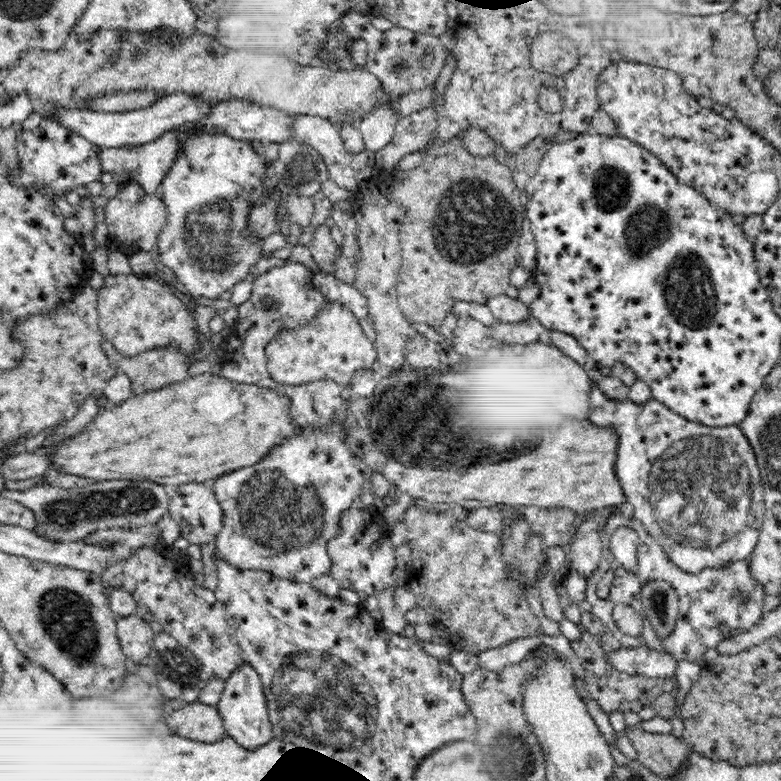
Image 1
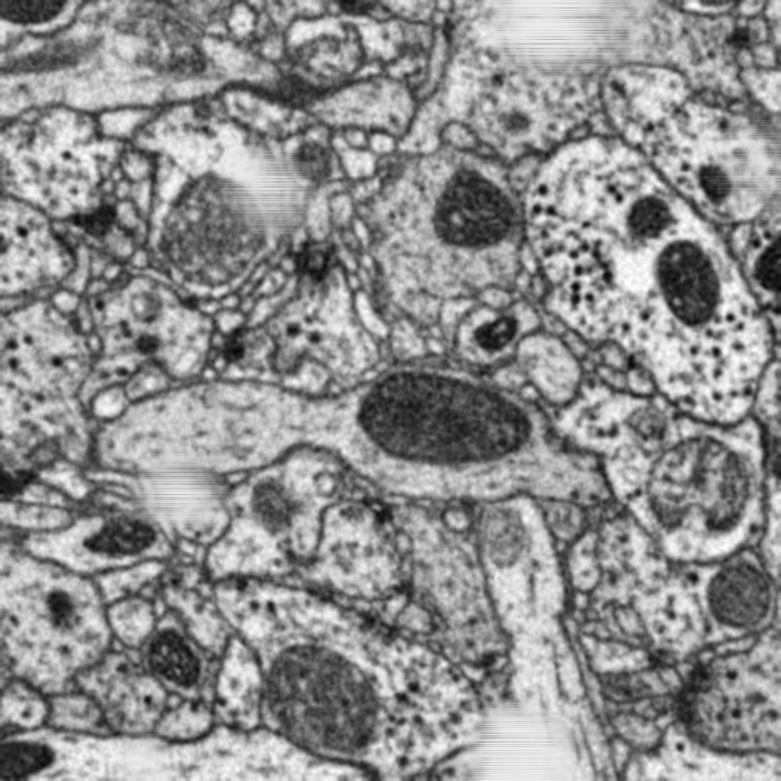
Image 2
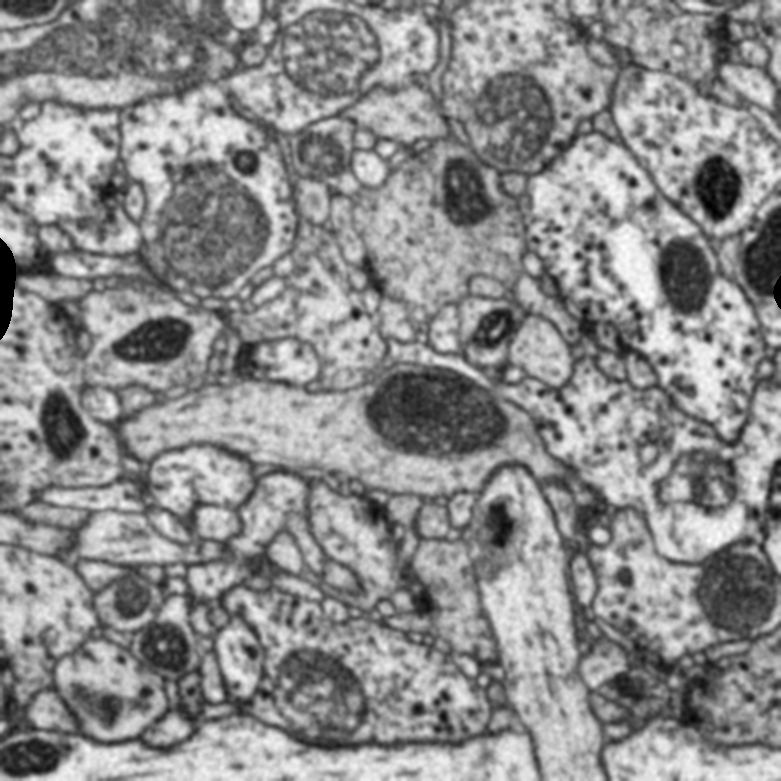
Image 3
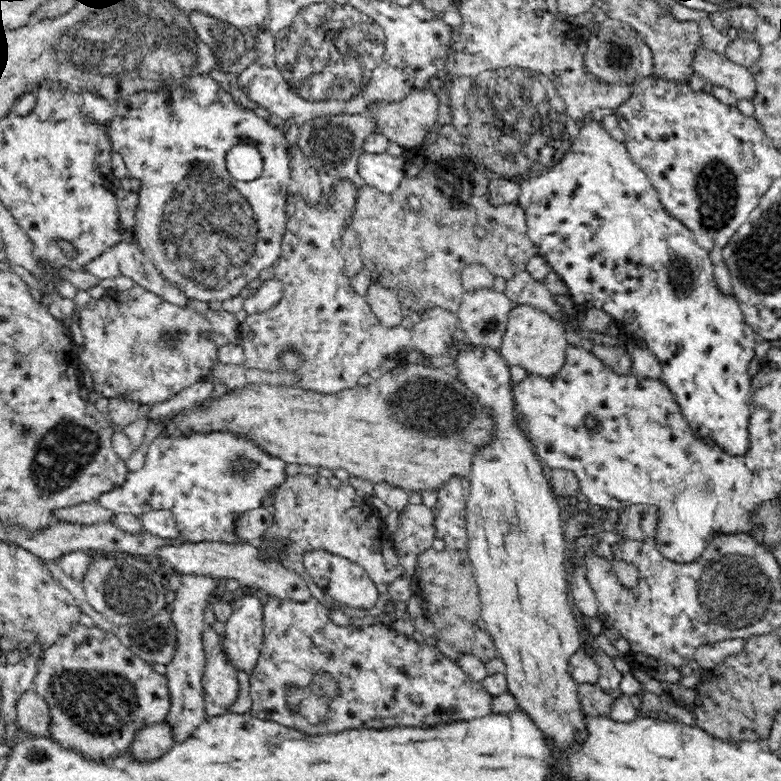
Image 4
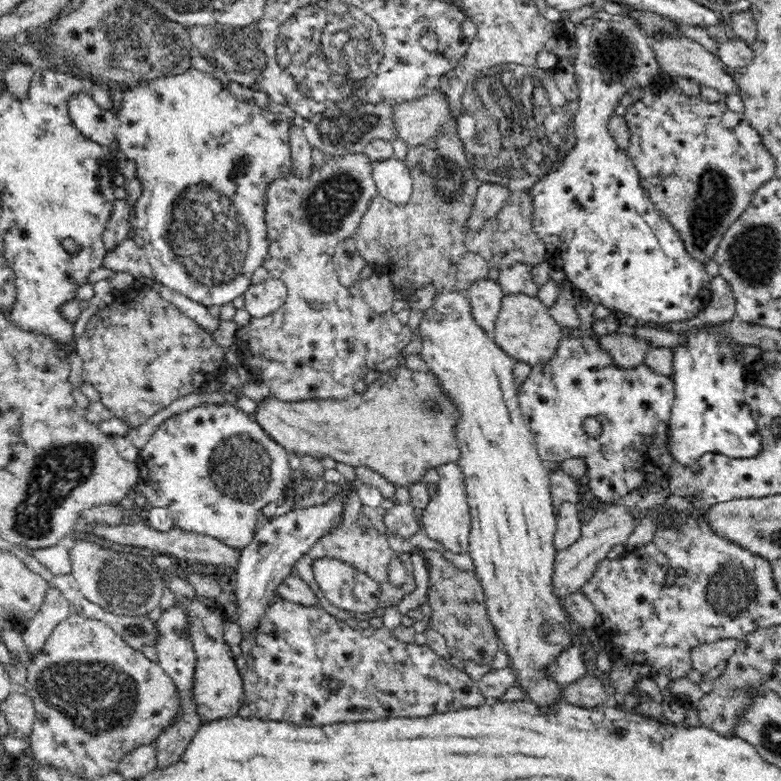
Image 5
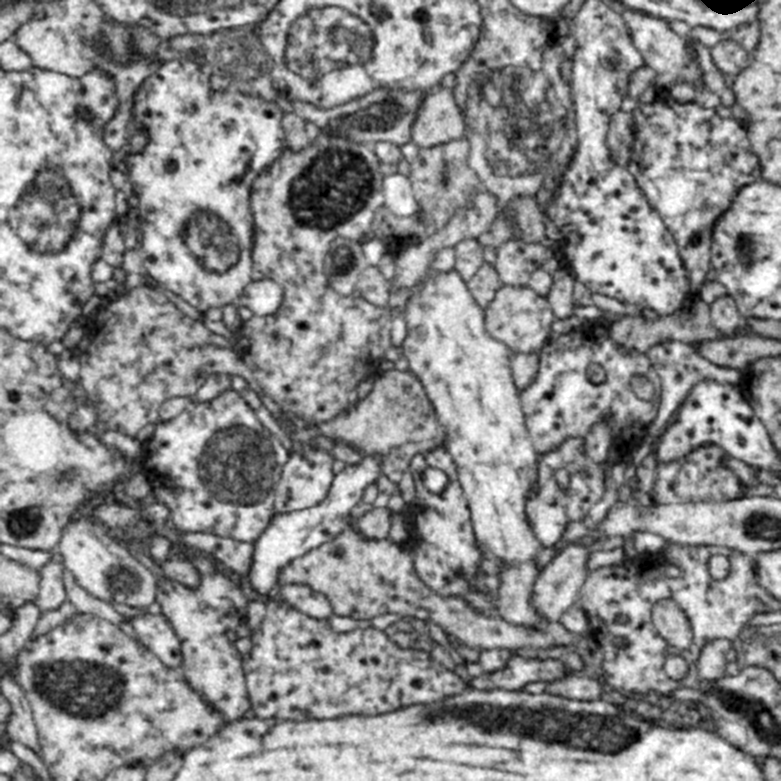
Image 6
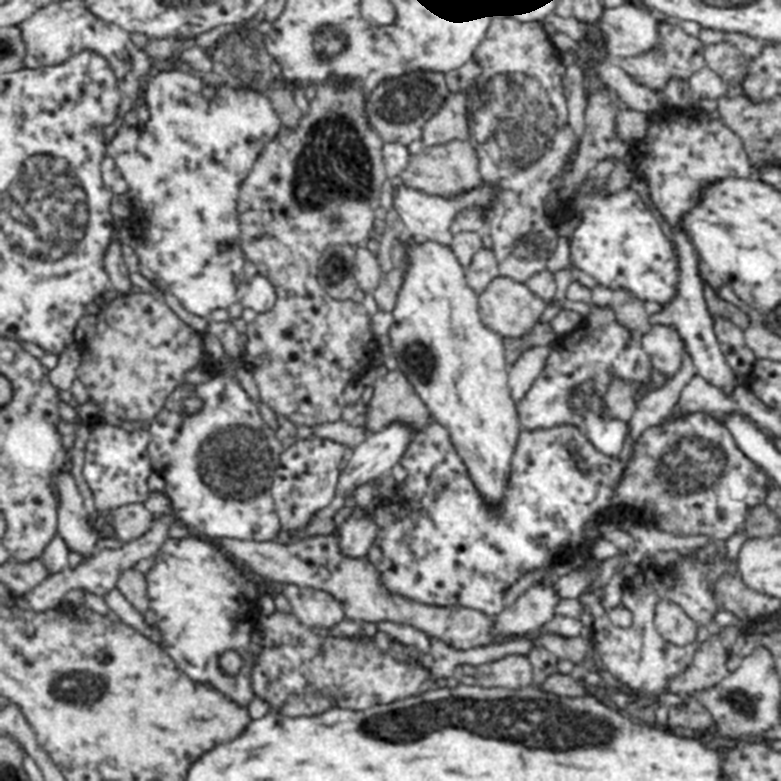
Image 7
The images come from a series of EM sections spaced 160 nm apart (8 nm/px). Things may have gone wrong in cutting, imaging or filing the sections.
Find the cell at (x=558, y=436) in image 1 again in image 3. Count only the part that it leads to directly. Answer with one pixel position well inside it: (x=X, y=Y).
(x=417, y=430)

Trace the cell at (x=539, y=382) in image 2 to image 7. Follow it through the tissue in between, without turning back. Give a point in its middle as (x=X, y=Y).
(x=510, y=309)

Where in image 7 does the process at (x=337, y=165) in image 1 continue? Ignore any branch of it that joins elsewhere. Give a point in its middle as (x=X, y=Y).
(x=427, y=218)

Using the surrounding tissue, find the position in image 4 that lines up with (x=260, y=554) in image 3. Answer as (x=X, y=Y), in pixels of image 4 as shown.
(x=260, y=554)

